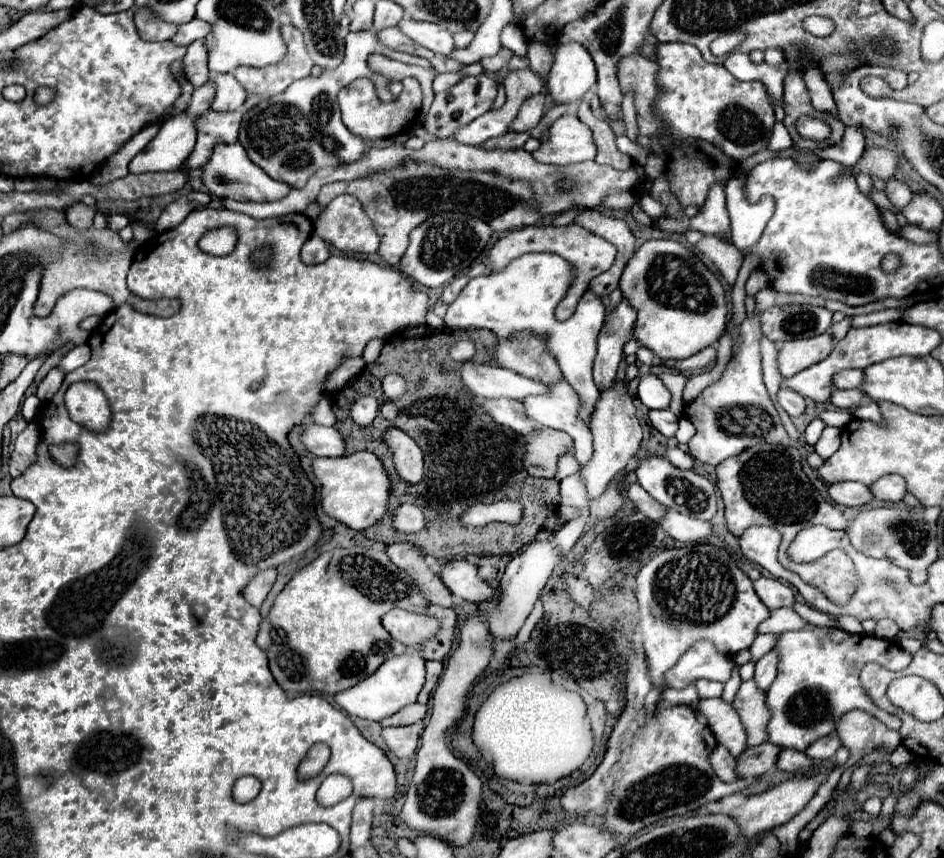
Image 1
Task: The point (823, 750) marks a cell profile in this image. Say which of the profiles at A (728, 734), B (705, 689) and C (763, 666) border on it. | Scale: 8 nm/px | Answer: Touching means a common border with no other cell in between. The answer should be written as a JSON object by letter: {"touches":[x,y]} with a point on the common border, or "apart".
{"A":"apart","B":"apart","C":"apart"}

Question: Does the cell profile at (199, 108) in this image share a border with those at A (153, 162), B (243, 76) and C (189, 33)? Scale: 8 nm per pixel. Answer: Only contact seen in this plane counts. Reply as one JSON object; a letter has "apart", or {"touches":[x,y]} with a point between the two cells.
{"A":{"touches":[189,114]},"B":"apart","C":"apart"}

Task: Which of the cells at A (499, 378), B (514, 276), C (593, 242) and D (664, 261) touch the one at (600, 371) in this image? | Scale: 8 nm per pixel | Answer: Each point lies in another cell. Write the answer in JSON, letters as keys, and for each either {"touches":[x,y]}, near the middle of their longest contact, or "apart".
{"A":"apart","B":{"touches":[596,352]},"C":"apart","D":{"touches":[637,313]}}

